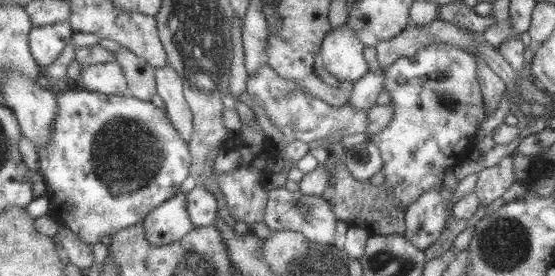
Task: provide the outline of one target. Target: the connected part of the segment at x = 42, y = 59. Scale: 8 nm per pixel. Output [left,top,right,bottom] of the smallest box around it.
[29,20,74,68]

